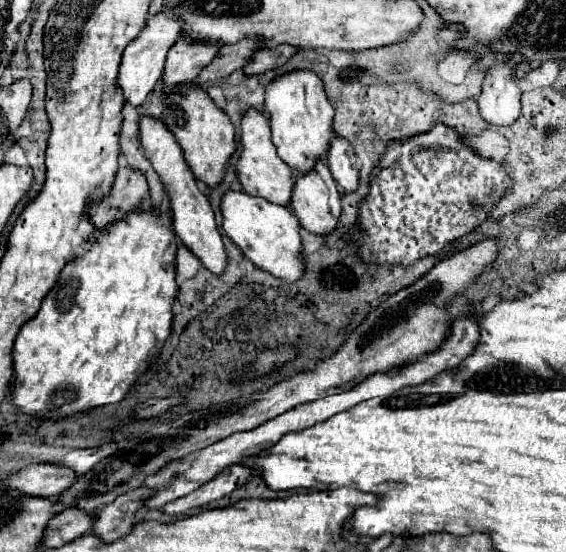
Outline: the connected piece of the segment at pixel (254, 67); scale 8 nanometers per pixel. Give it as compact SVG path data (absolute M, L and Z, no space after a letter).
M281 44L277 48L261 48L257 56L253 56L249 60L249 64L243 68L245 74L259 74L271 68L277 68L281 64L285 64L299 48L291 46L291 44Z

